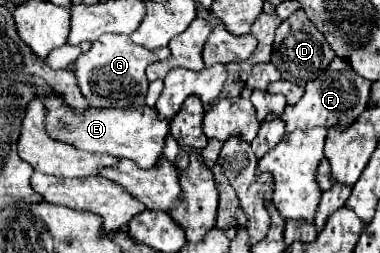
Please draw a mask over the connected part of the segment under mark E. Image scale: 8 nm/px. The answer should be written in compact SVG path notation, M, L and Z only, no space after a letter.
M50 91L44 99L46 107L46 129L48 133L64 143L92 153L108 153L114 157L126 157L142 169L150 169L158 163L164 149L164 137L170 131L168 121L160 121L156 109L152 107L130 107L130 109L96 109L88 107L78 111L62 99L60 93Z

